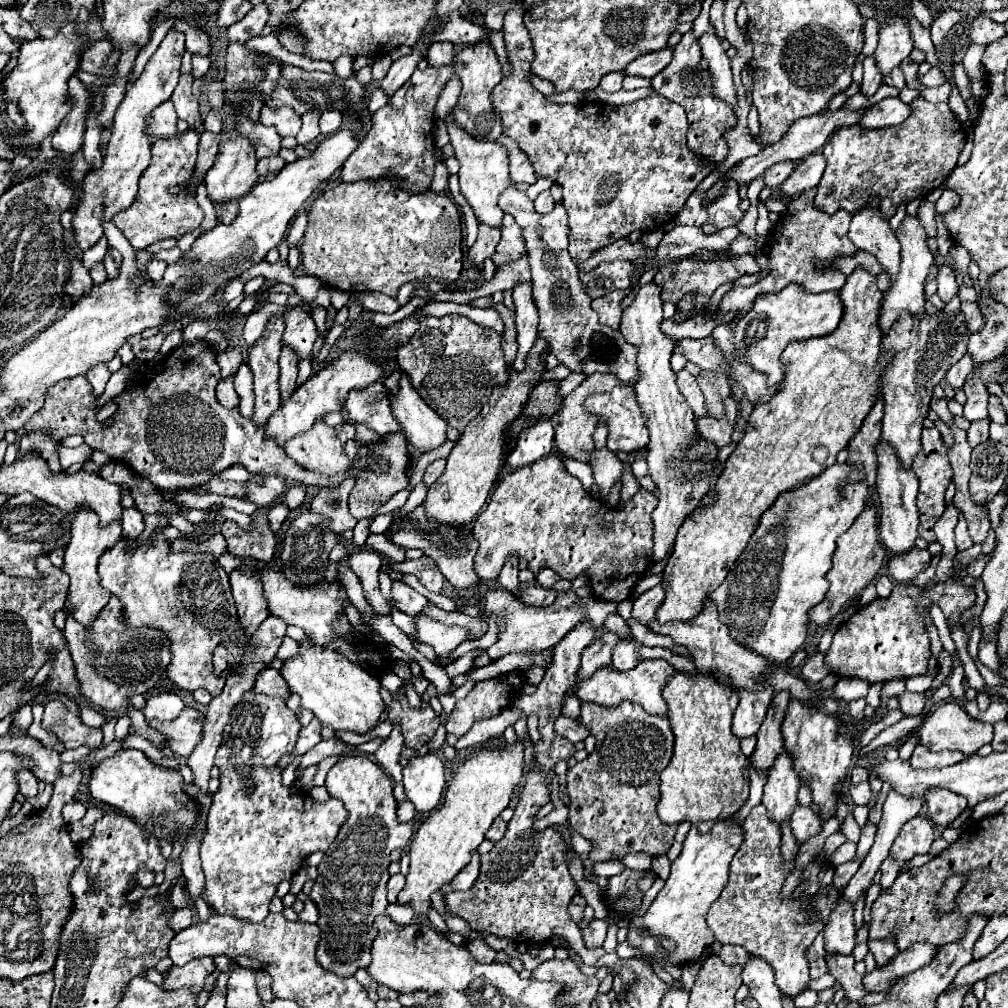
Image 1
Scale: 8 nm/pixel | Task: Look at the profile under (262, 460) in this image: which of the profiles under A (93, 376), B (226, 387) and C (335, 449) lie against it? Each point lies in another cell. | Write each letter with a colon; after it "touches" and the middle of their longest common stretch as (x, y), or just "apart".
A: touches (89, 386)
B: touches (219, 402)
C: touches (315, 470)

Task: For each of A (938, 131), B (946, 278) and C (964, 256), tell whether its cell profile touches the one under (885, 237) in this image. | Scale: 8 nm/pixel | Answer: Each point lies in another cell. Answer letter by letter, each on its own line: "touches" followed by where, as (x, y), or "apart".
A: touches (878, 206)
B: apart
C: apart

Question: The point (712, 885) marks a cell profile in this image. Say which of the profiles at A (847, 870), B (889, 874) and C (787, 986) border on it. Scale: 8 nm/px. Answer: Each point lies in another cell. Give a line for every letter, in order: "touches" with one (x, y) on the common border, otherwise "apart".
A: apart
B: apart
C: touches (725, 884)

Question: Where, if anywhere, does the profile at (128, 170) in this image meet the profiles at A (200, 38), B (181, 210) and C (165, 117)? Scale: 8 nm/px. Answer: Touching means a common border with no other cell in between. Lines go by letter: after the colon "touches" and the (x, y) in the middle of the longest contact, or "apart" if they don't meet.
A: touches (184, 38)
B: touches (138, 183)
C: touches (148, 115)

